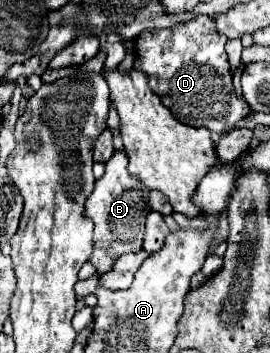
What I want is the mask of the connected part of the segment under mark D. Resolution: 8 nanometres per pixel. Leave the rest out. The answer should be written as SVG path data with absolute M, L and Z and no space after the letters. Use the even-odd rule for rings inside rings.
M207 16L165 30L145 30L135 40L135 68L147 74L149 88L181 124L205 126L213 134L227 134L251 114L251 108L233 94L225 42L227 38L213 30L213 22Z

